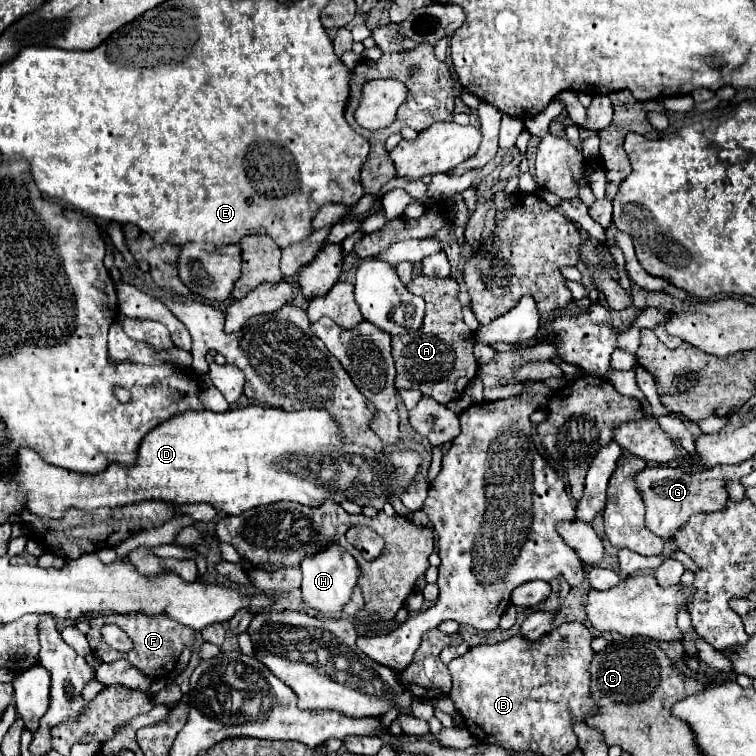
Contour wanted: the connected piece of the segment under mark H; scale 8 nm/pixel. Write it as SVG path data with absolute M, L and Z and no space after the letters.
M331 546L325 552L305 558L301 562L301 572L303 572L303 582L301 582L303 602L313 610L317 610L323 618L331 618L331 620L343 618L343 606L351 600L351 594L359 580L357 560L345 548Z

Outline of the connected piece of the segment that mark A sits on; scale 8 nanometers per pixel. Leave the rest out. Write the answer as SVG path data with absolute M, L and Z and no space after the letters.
M419 274L409 282L407 288L413 294L419 294L427 308L423 328L393 338L393 358L397 368L395 386L405 390L419 390L423 396L429 396L439 404L449 404L463 394L463 390L471 384L471 380L475 380L477 374L477 360L473 356L475 338L469 326L463 322L459 284L451 276L433 278Z

